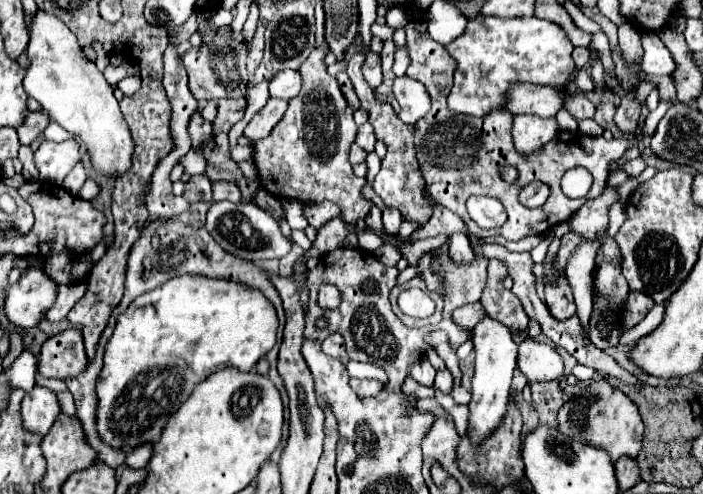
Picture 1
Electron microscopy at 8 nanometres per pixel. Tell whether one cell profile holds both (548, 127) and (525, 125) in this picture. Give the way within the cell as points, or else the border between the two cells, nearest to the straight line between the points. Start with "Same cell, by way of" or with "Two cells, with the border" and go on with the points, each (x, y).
Same cell, by way of (537, 130)

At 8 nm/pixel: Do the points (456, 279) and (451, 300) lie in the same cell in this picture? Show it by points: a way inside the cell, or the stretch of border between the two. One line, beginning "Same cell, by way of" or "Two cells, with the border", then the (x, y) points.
Same cell, by way of (455, 290)

